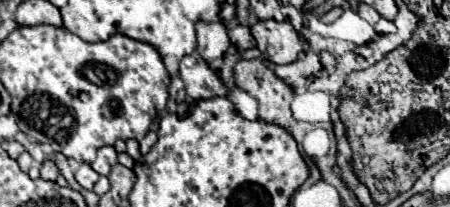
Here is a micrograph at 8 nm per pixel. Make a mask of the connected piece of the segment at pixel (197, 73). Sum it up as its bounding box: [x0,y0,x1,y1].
[180,54,230,100]

